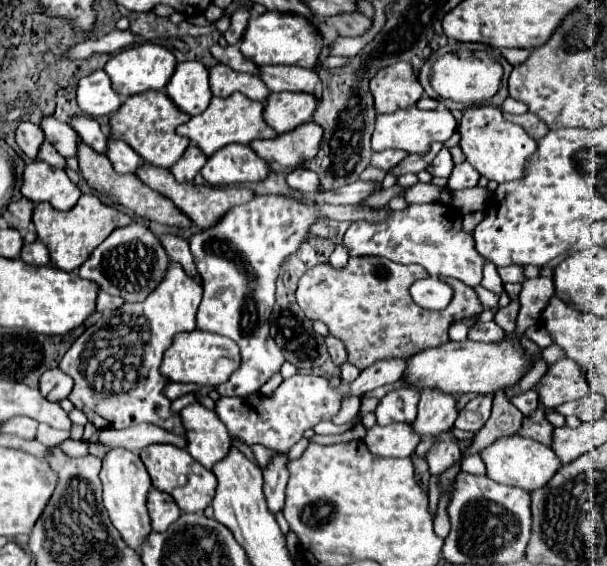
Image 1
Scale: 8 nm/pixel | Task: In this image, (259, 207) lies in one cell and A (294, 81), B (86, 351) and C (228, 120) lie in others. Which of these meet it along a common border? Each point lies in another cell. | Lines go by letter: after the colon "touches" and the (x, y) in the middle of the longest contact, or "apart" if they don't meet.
A: apart
B: touches (198, 305)
C: apart

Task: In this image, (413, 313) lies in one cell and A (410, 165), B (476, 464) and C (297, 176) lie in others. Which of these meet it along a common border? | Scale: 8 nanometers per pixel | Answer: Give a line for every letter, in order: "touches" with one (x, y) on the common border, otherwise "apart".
A: apart
B: apart
C: apart

